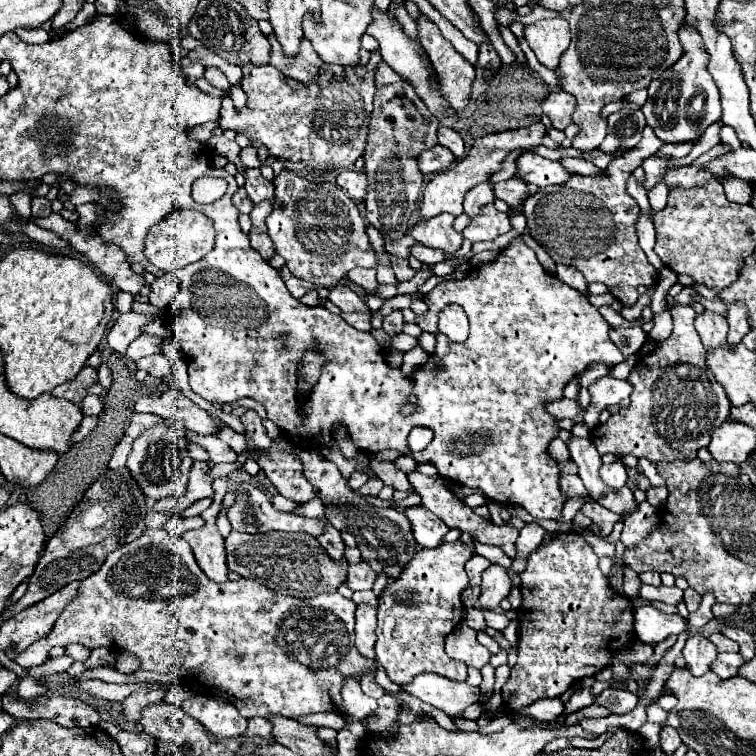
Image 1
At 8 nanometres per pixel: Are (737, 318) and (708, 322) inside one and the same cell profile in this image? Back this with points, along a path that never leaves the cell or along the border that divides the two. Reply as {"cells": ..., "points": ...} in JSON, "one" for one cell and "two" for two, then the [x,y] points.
{"cells":"two","points":[[727,318],[729,324],[727,343],[729,343],[730,346]]}

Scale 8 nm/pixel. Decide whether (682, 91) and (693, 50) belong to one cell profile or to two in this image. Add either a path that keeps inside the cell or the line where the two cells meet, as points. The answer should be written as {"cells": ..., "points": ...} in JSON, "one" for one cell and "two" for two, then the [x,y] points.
{"cells":"one","points":[[693,69]]}

